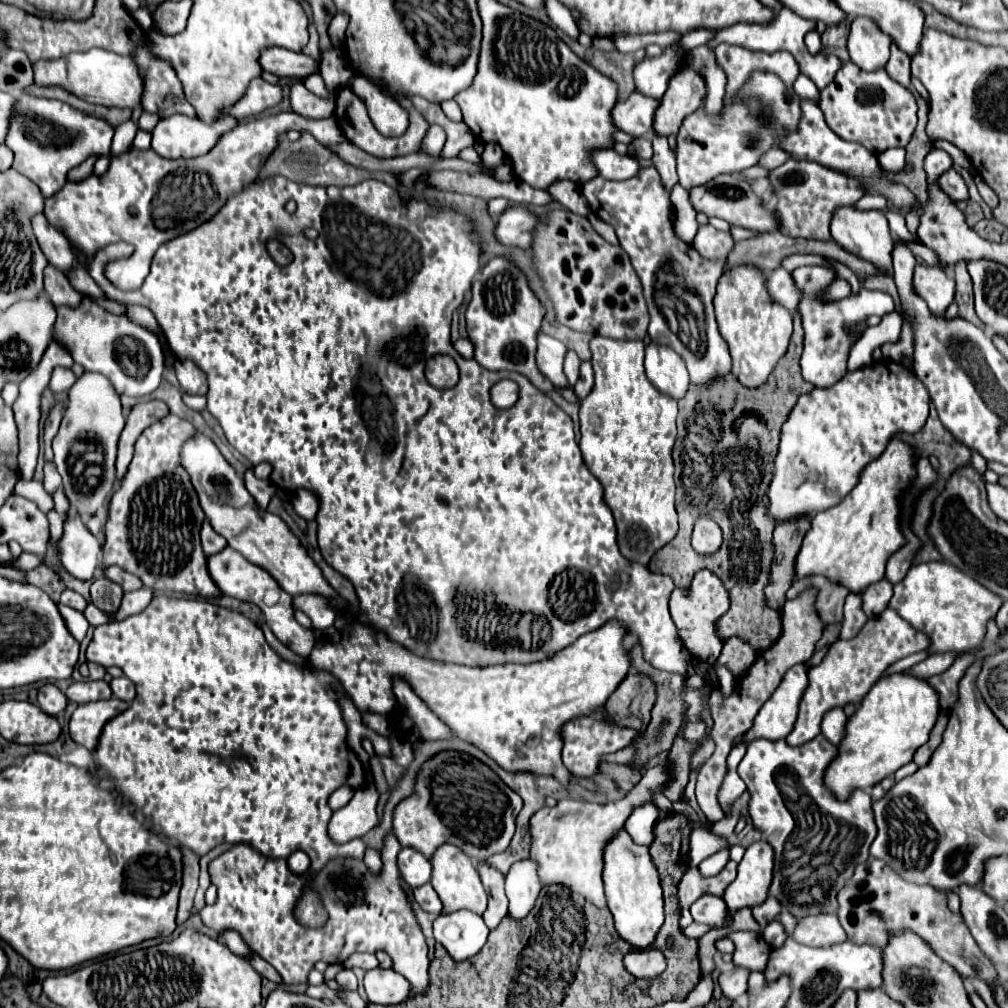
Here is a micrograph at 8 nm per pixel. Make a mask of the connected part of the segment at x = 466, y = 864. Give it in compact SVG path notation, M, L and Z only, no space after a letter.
M443 844L435 850L433 858L431 858L431 864L433 864L433 876L431 876L431 884L435 888L435 892L439 894L441 902L443 902L443 912L449 914L449 912L455 912L455 910L461 910L461 908L467 908L475 914L483 914L485 908L487 908L487 894L483 890L483 884L481 884L481 878L471 862L471 858L457 846L453 844Z

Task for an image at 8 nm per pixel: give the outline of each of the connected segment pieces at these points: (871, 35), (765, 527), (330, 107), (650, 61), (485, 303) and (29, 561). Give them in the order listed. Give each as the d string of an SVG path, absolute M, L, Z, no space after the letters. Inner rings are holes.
M855 18L849 34L849 56L865 72L885 68L891 40L869 18Z
M795 314L789 352L779 360L777 368L761 388L749 390L741 386L735 376L717 380L713 388L689 386L685 400L681 400L679 404L679 436L673 448L679 532L675 540L661 548L661 552L657 552L649 562L651 572L671 576L675 586L681 586L681 590L687 590L691 586L695 572L703 568L715 572L725 584L731 598L727 614L723 614L715 622L719 640L737 636L759 652L773 646L777 642L777 636L781 636L781 614L767 608L763 596L769 566L773 560L773 522L765 514L765 488L769 486L769 480L773 476L773 456L777 454L779 428L785 422L789 408L793 408L793 404L797 402L799 394L811 392L815 388L801 378L801 348L801 320ZM747 412L757 412L759 420L745 420L739 430L733 430L733 422ZM701 516L713 518L723 530L723 544L713 556L699 556L691 548L691 530Z
M297 82L291 86L291 106L293 106L293 112L309 120L331 118L335 114L335 100L329 100L329 98L323 100L315 96L303 86L303 82Z
M677 46L663 50L661 56L645 58L633 70L635 90L641 92L643 96L651 96L655 100L661 100L661 96L665 94L669 76L673 76L673 72L677 68L681 68L681 60L683 60L683 56Z
M493 258L473 282L473 298L467 306L467 334L475 346L475 360L487 370L513 370L529 378L541 392L559 392L567 402L577 402L573 388L551 384L535 364L537 332L543 320L543 306L529 290L525 276L507 260Z
M21 552L21 556L11 558L11 566L17 568L17 570L21 570L21 572L33 570L35 566L39 566L39 562L41 562L41 560L39 560L35 554L31 554L31 552Z

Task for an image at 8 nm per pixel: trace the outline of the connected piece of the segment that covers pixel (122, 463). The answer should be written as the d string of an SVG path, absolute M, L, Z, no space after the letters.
M149 400L149 402L139 402L133 406L131 414L127 416L127 424L121 432L119 438L119 454L117 454L117 486L121 484L127 466L133 456L133 444L139 438L139 434L151 426L153 422L161 420L163 416L169 414L169 406L163 400Z

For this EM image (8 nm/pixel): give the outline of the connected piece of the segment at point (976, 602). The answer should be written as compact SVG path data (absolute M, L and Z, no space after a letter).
M933 560L933 562L921 562L913 564L905 578L895 584L893 598L889 600L887 608L893 608L905 622L911 624L917 632L923 632L929 638L929 652L965 652L979 648L985 630L987 620L997 614L997 608L1001 606L1001 598L981 584L955 568L953 564Z

